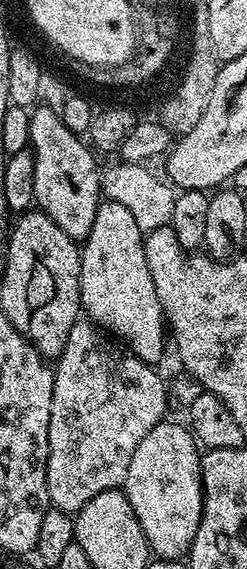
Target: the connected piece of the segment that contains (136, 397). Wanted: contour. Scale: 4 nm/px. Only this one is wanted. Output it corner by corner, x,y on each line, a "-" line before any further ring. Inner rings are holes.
81,319
70,327
66,347
60,352
52,374
54,395
50,403
46,471
51,508
75,515
94,499
94,495
123,486
130,471
130,459
134,459
134,451
138,451
138,443
142,443
152,428
165,420
167,413
164,412
170,409
165,378
160,378
156,372
157,366
147,365
135,357
119,340
101,331
91,320

